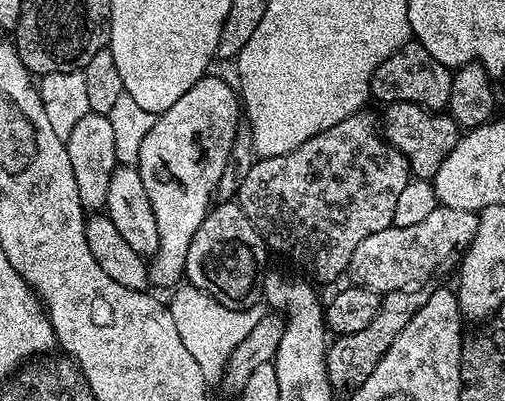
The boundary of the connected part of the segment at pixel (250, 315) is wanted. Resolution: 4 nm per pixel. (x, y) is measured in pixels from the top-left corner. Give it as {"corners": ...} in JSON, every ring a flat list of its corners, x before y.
{"corners":[[188,285,178,286,173,293,173,300,168,300,167,306,175,321,175,329,179,329,179,337,183,337,183,345,187,345,188,353,198,362,205,381,211,385,218,384,225,373,231,353,269,313,268,308,258,303,244,311,236,311]]}

